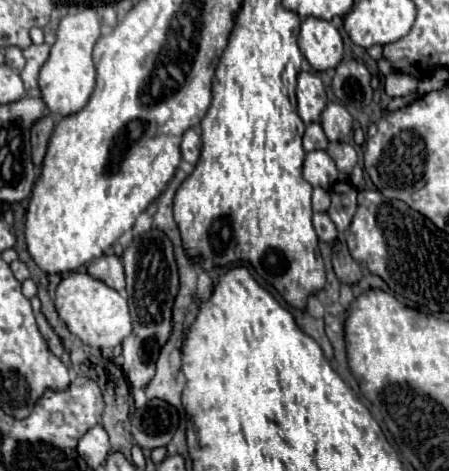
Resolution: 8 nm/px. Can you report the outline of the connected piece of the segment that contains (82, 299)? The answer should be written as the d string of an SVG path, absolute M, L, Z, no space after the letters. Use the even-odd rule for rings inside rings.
M67 274L67 278L63 278L57 286L55 306L59 318L67 324L67 328L91 348L115 348L123 342L127 334L131 334L131 316L127 300L119 292L109 288L105 282L95 280L89 274Z

